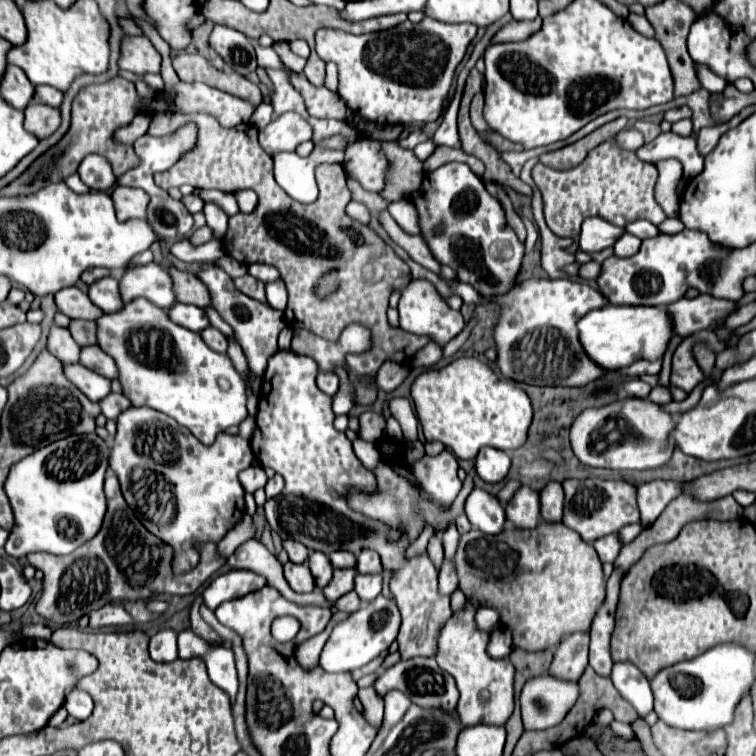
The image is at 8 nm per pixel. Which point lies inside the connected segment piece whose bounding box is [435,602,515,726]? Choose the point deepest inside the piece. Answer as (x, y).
(486, 684)

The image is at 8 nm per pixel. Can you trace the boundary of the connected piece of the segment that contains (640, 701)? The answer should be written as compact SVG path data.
M615 664L611 680L619 694L645 718L653 710L653 694L649 680L633 664Z

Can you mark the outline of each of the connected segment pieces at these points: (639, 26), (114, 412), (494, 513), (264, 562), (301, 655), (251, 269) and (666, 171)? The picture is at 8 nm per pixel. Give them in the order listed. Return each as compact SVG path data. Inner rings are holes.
M629 14L629 24L633 24L633 28L639 32L639 34L643 34L643 36L647 36L647 38L653 38L655 36L655 28L651 26L651 22L647 20L647 16L643 14L643 16L639 16L639 14Z
M109 394L105 400L99 402L99 406L101 406L101 412L105 414L107 420L115 420L123 410L127 410L131 406L131 402L123 394Z
M479 488L469 494L465 502L465 514L471 526L485 534L499 534L505 526L505 510L501 508L499 500Z
M249 540L249 542L241 544L235 550L235 554L227 560L227 564L231 568L243 568L243 570L251 570L251 572L265 576L269 586L277 588L291 602L297 602L303 606L305 604L317 604L317 606L329 606L329 608L333 606L325 600L321 590L315 590L311 594L295 594L283 576L281 564L275 560L275 556L259 540Z
M335 612L333 620L329 622L329 628L327 628L325 632L321 632L321 634L317 634L317 636L313 636L313 638L309 638L309 640L305 640L305 642L301 642L301 644L297 646L295 656L297 656L297 662L299 662L301 668L313 670L313 668L319 666L319 654L321 654L321 650L323 650L323 644L325 644L325 640L329 638L329 632L331 632L333 624L339 622L339 620L343 620L343 616L345 616L345 612L343 612L343 614L341 614L341 612Z
M249 264L247 266L247 272L261 280L261 282L271 282L271 280L277 280L279 278L279 272L273 268L273 266L267 266L267 264Z
M663 160L657 166L657 170L659 170L657 202L661 204L661 208L665 210L665 214L669 218L677 218L679 216L679 198L675 194L675 188L683 176L683 168L681 168L681 164L677 164L677 160Z

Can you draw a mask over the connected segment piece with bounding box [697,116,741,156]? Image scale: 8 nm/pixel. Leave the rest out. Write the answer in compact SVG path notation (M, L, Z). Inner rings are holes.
M737 116L737 118L729 120L729 122L723 122L723 124L715 124L711 128L701 128L701 132L697 134L697 148L699 148L701 156L707 156L709 152L713 152L713 148L719 144L719 138L729 128L735 128L739 122L741 122L741 116Z

